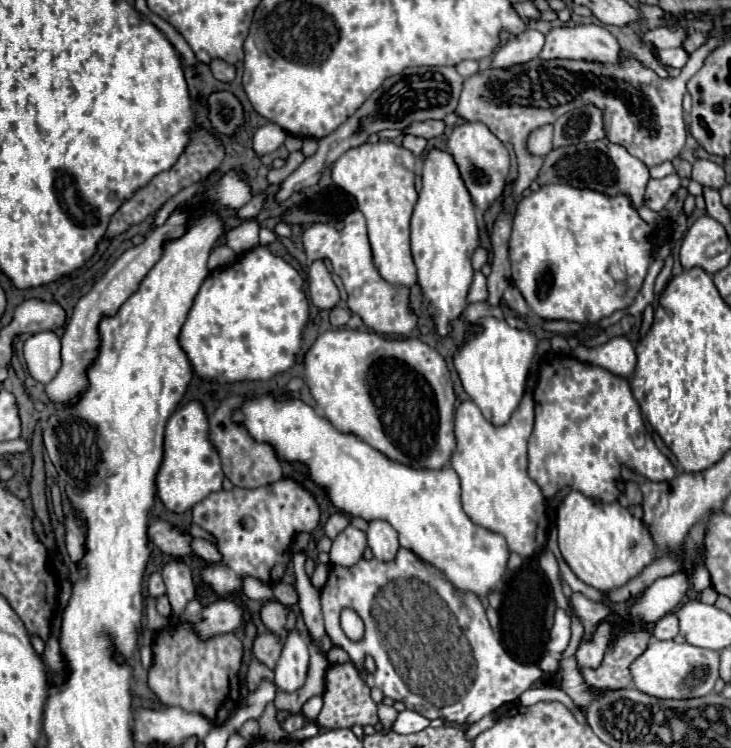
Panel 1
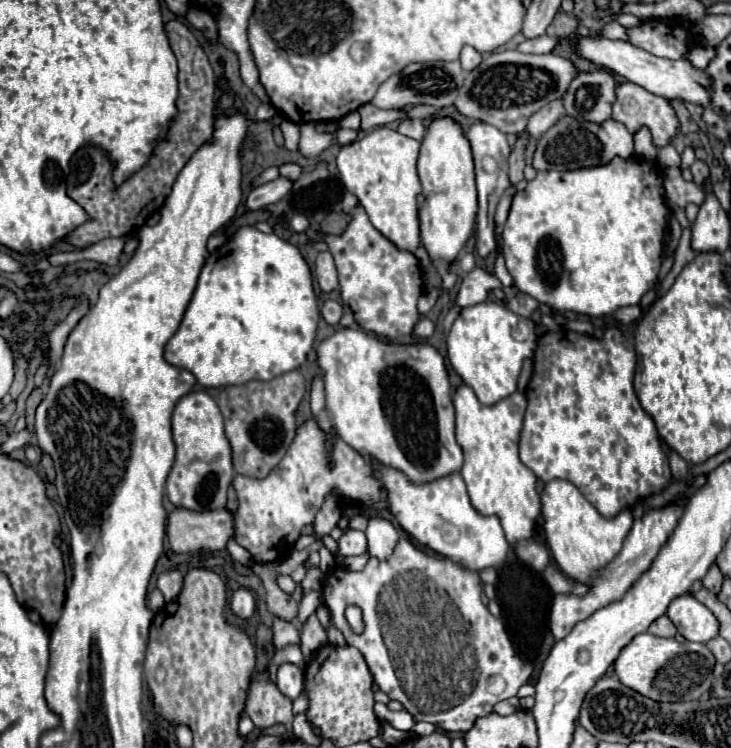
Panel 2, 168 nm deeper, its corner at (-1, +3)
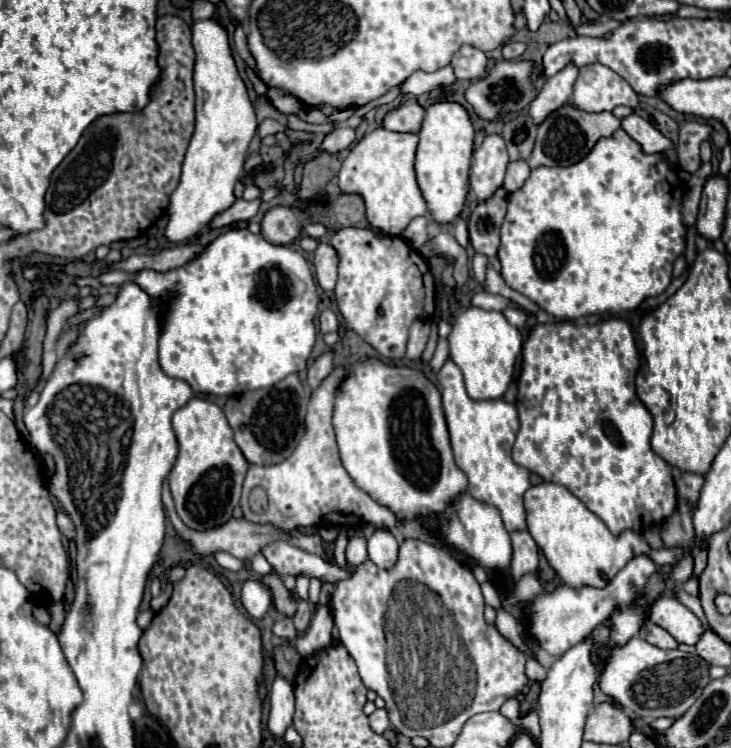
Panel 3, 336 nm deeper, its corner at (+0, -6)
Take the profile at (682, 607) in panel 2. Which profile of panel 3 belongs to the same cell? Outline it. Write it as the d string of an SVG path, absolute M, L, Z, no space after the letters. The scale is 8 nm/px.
M660 596L650 612L650 620L668 630L680 644L694 646L704 634L702 622L676 598Z

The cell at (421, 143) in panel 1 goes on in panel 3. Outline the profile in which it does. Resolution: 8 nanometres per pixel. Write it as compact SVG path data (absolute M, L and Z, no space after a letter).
M416 98L404 102L400 108L392 110L384 118L384 128L392 132L410 132L418 134L424 120L424 110L416 104Z

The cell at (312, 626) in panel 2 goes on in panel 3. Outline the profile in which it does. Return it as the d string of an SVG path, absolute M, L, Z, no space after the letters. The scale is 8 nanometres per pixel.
M298 600L298 610L296 610L294 618L292 618L292 622L294 622L294 626L296 626L298 632L304 632L310 626L312 614L314 614L312 606L306 600Z

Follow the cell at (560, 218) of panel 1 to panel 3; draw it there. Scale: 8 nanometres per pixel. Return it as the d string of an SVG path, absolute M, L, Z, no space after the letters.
M618 130L618 134L614 134L614 138L602 138L602 142L598 142L598 146L594 146L594 150L582 162L578 162L574 166L566 166L566 168L540 166L538 170L532 170L526 184L520 190L510 194L508 214L506 214L502 230L500 230L500 250L498 250L502 278L512 290L528 296L542 310L546 310L548 314L552 314L556 318L576 320L576 318L592 316L592 314L604 316L604 314L620 314L620 312L636 310L646 298L658 296L660 292L664 292L668 288L668 284L672 280L672 262L676 260L676 256L680 256L684 252L684 234L686 232L684 232L682 214L680 214L682 196L684 196L684 182L678 178L678 172L676 172L676 182L674 182L674 170L670 170L664 154L644 154L640 150L640 146L624 130Z

